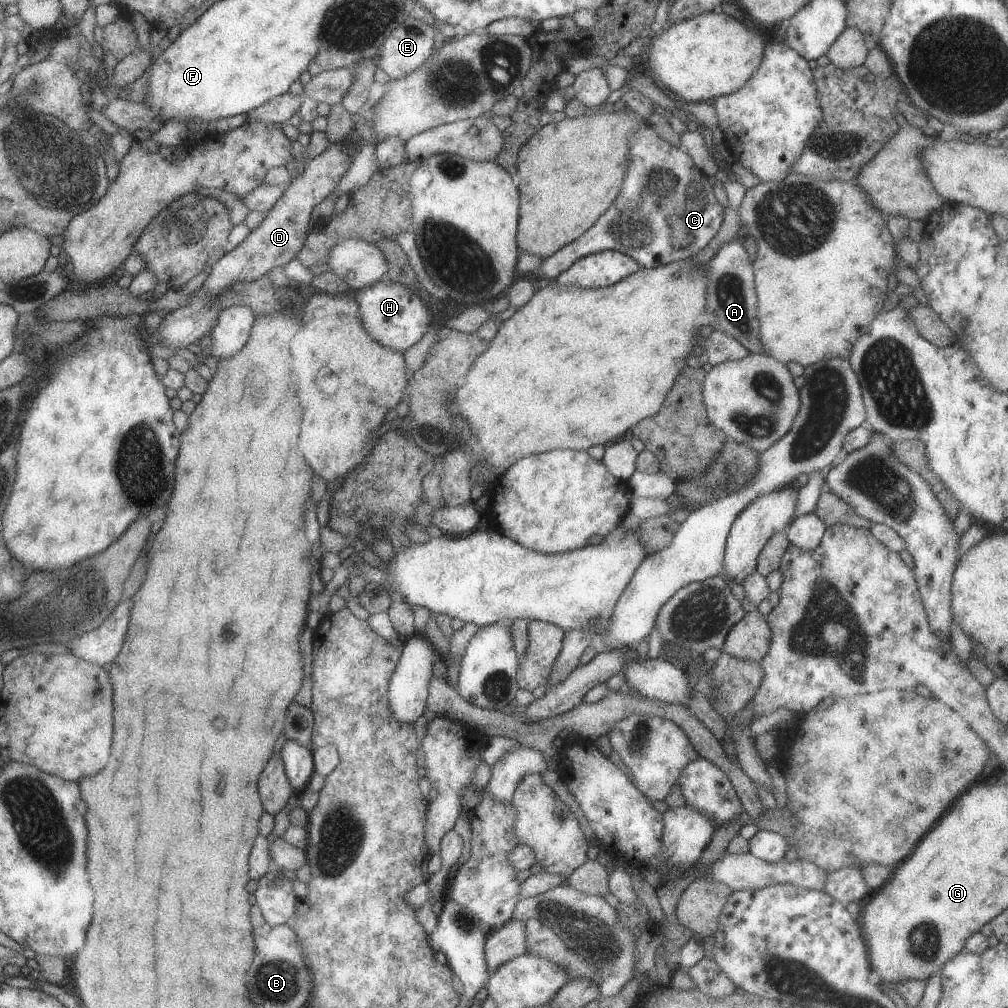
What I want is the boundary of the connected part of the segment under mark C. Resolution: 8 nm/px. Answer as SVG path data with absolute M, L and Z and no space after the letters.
M652 127L638 129L628 136L628 163L623 184L605 212L580 237L562 246L557 252L543 259L538 270L528 273L531 278L555 280L566 268L581 257L611 249L622 252L638 262L640 267L652 269L659 265L688 259L699 252L719 230L724 208L717 203L711 184L682 148L672 147L661 139Z

